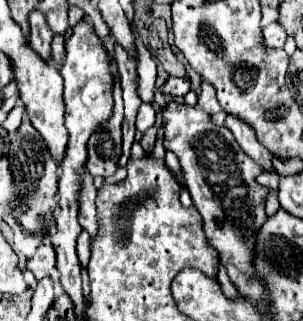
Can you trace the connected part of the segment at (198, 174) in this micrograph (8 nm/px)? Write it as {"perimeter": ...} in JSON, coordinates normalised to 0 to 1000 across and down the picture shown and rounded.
{"perimeter":[[[568,312],[548,324],[548,336],[528,343],[528,368],[541,380],[541,461],[574,474],[594,498],[607,579],[620,586],[634,629],[673,685],[673,729],[686,754],[726,785],[726,810],[746,829],[752,860],[785,910],[858,941],[878,928],[878,897],[832,854],[832,779],[845,723],[878,685],[871,623],[884,586],[845,567],[845,548],[865,542],[865,530],[832,511],[752,399],[713,393],[693,355],[653,343],[647,330]]]}

